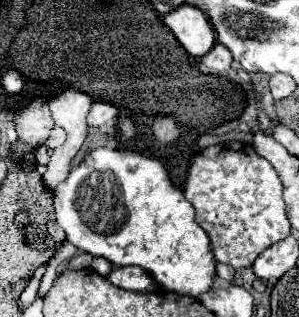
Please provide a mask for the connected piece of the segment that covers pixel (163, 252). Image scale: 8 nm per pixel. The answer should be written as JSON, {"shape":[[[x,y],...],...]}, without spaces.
{"shape":[[[98,147],[70,171],[68,179],[54,189],[56,223],[66,231],[66,239],[92,257],[104,257],[114,265],[138,265],[146,269],[166,291],[198,297],[212,287],[216,261],[210,251],[208,235],[194,221],[194,207],[172,183],[166,165],[136,149]]]}

